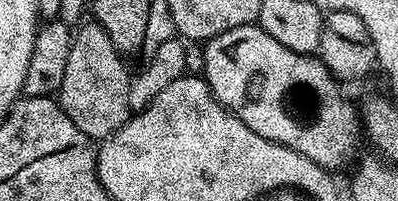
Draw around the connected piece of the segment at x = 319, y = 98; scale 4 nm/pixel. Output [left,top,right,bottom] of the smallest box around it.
[202,23,361,170]

